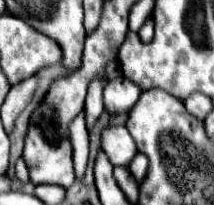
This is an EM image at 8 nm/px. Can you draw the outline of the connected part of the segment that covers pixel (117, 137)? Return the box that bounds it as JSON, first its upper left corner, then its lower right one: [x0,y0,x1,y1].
[101,127,137,165]

